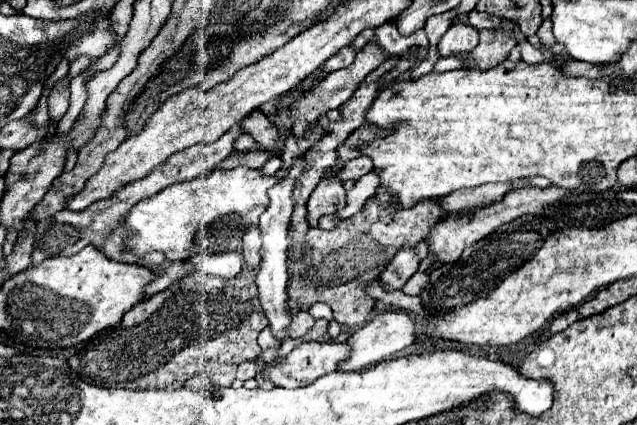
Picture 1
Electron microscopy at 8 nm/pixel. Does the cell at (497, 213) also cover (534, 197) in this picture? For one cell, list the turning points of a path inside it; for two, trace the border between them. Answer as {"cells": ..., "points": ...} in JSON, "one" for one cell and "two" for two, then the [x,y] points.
{"cells":"one","points":[[531,206]]}

